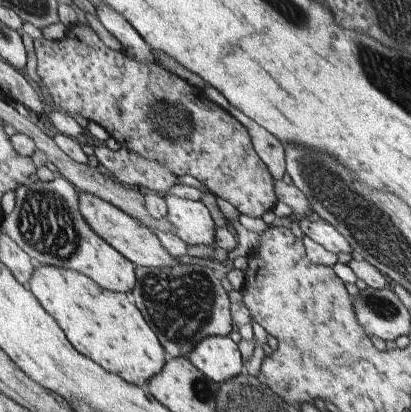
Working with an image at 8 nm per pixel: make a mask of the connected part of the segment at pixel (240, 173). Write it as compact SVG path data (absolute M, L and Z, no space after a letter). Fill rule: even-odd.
M77 23L66 27L65 37L60 40L51 40L44 37L41 40L35 40L34 52L38 58L38 75L40 76L41 83L45 85L45 89L49 92L51 96L50 101L55 105L55 109L62 110L62 112L66 112L67 114L75 113L75 115L81 115L81 117L85 117L87 121L95 121L95 123L101 125L121 147L127 148L132 152L137 152L144 158L158 161L160 164L163 164L165 168L169 168L178 177L193 176L195 181L204 183L209 191L215 194L215 197L225 198L225 201L232 203L235 209L240 211L241 214L243 213L251 217L263 217L265 213L274 209L278 201L274 192L274 177L271 175L265 163L263 163L261 158L257 155L247 129L245 129L245 126L241 125L241 123L239 123L239 121L227 110L213 103L199 88L189 84L179 76L166 71L159 64L136 60L128 56L123 50L117 51L107 47L107 45L95 34L95 31L89 24L84 25Z

